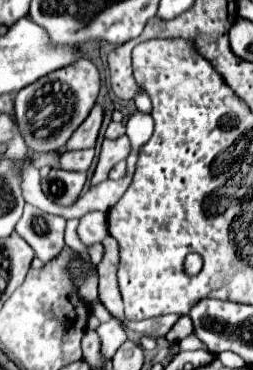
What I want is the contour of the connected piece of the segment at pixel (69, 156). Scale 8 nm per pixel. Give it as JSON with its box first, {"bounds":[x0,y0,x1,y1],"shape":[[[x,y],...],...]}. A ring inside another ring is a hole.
{"bounds":[59,149,93,171],"shape":[[[93,149],[63,151],[59,165],[61,165],[61,169],[67,169],[67,171],[87,171],[91,161],[93,161]]]}

